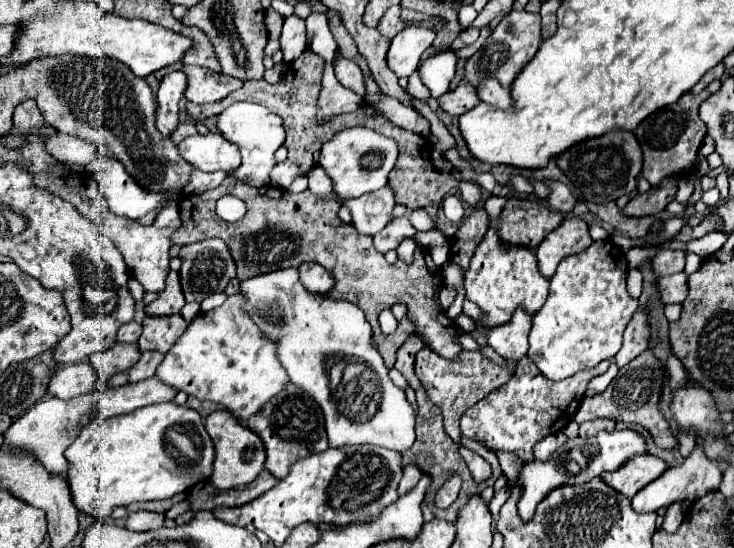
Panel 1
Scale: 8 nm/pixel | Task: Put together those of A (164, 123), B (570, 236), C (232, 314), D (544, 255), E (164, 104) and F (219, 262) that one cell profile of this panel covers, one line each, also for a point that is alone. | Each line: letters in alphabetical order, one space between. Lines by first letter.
A E
B D
C
F

